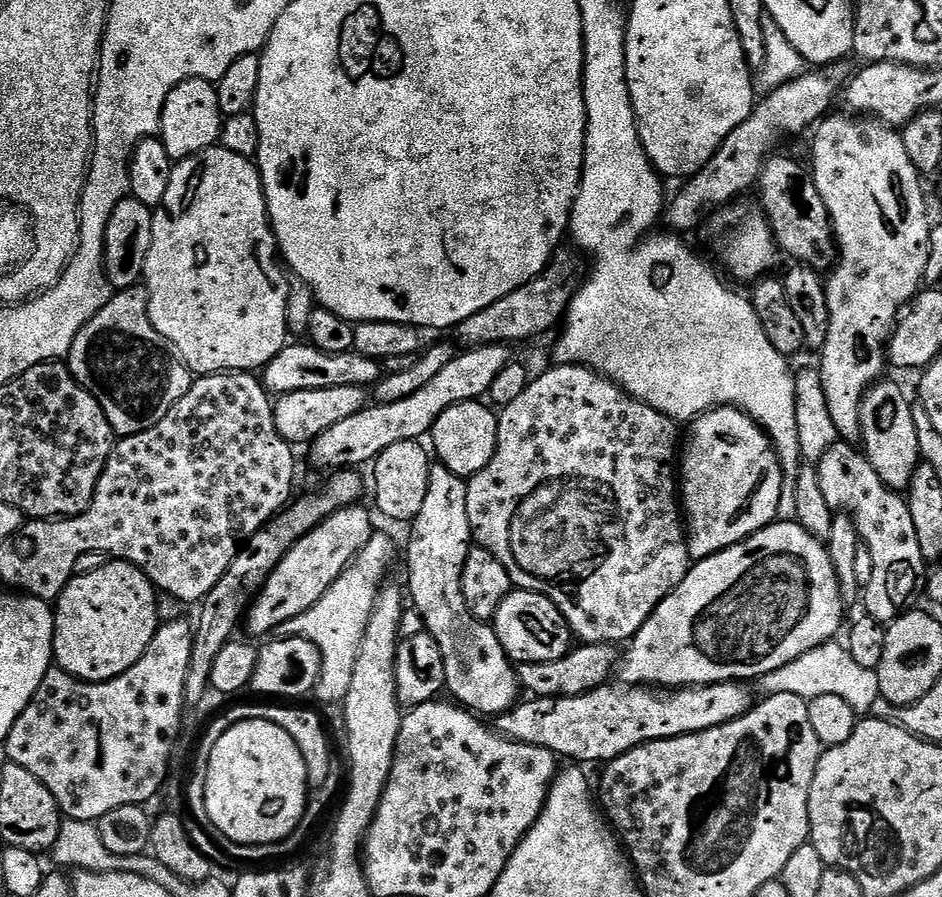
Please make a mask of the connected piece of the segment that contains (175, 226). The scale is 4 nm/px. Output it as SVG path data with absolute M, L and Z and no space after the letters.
M219 146L208 148L196 156L179 161L173 167L170 187L166 189L162 210L157 211L152 217L152 245L146 258L143 283L148 289L148 313L154 330L158 330L161 338L174 349L175 355L187 364L189 372L196 376L211 376L214 372L252 372L263 369L265 364L271 362L290 340L288 299L291 286L289 277L289 273L282 267L276 236L272 232L272 221L268 219L268 202L262 186L259 167L253 161L242 158L242 154L234 154Z

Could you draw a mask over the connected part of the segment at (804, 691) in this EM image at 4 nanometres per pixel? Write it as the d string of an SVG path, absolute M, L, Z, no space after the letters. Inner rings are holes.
M829 642L802 654L802 658L759 677L759 684L765 697L774 694L794 694L810 701L822 694L835 694L836 697L850 702L850 706L854 706L858 714L871 713L874 702L881 700L876 669L858 666L847 647L840 642Z

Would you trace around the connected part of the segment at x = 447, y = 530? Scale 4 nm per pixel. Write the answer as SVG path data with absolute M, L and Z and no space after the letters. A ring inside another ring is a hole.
M436 462L429 467L426 502L422 502L422 510L418 510L416 519L410 524L412 537L408 540L406 592L410 597L411 607L420 613L425 629L442 650L442 660L446 662L447 695L452 695L453 701L481 718L495 718L516 707L521 699L522 689L517 665L508 657L506 650L502 650L502 642L498 642L495 628L491 623L474 618L474 614L470 614L466 598L462 594L462 570L466 566L469 550L474 547L470 514L466 514L467 489L468 480L463 476L455 476L444 464Z

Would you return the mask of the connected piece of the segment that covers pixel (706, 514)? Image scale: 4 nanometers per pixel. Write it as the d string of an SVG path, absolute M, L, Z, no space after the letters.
M726 407L712 408L709 412L704 412L691 421L689 432L686 432L686 439L682 444L682 455L678 460L678 496L682 501L683 511L686 513L686 535L688 537L688 555L693 561L705 560L730 546L740 544L746 538L750 538L755 532L761 532L777 519L780 510L780 499L784 496L784 467L780 465L780 455L772 445L772 439L760 425L755 424L748 417L742 408Z

